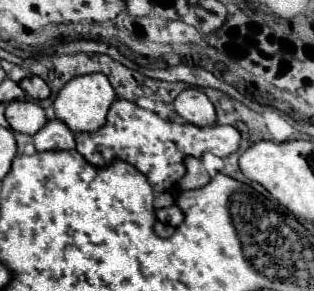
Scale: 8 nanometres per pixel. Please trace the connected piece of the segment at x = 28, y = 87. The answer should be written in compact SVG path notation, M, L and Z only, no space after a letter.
M26 76L22 82L20 82L20 86L22 86L22 90L26 90L26 94L28 96L32 96L34 100L44 100L44 98L48 98L50 96L50 88L48 88L48 84L40 78L40 76Z

